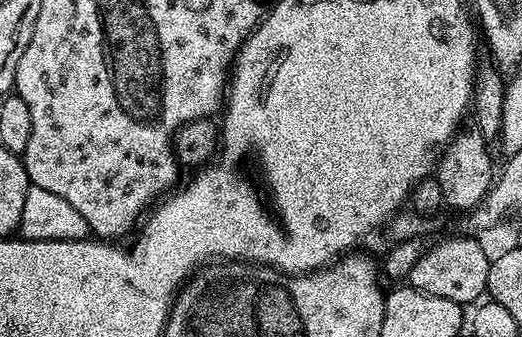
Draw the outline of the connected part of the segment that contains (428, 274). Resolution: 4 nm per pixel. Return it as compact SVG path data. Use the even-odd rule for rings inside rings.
M458 235L451 236L448 240L433 245L432 248L430 245L424 250L421 258L417 258L417 266L413 266L409 284L410 287L425 294L433 294L437 298L449 298L449 302L471 306L484 299L492 257L487 256L486 250L478 244L480 241L476 237Z

